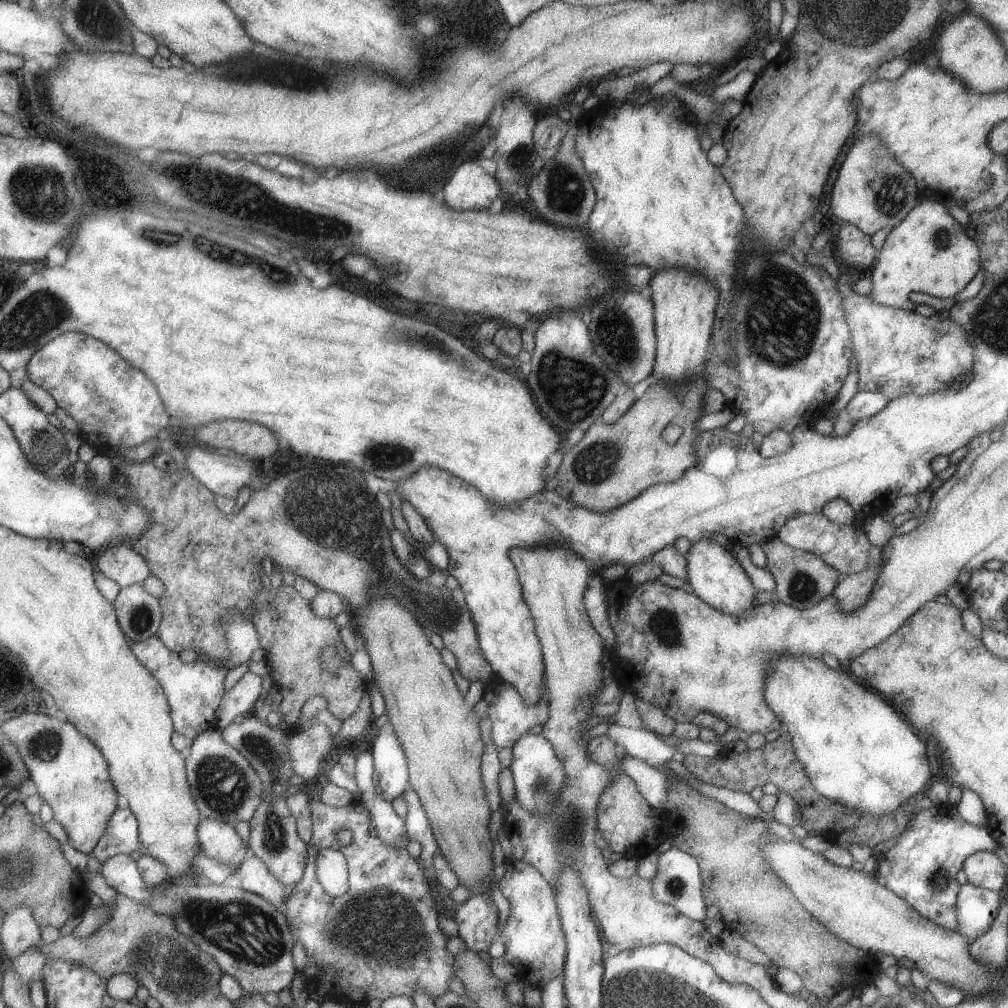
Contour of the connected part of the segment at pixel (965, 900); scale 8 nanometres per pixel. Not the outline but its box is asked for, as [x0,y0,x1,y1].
[957,882,1001,944]

